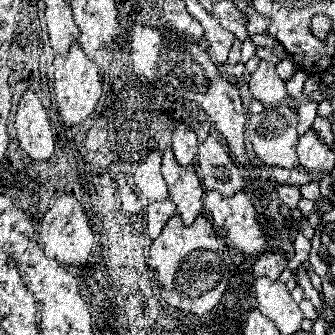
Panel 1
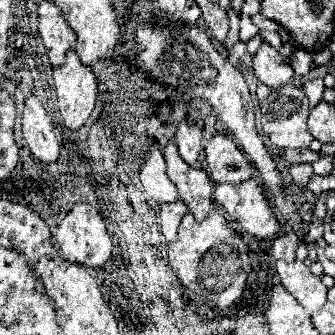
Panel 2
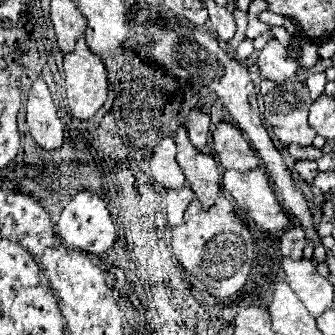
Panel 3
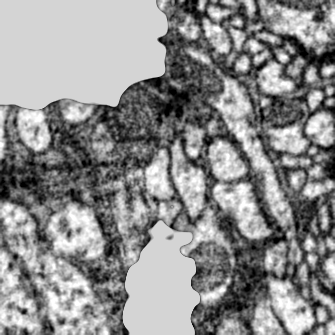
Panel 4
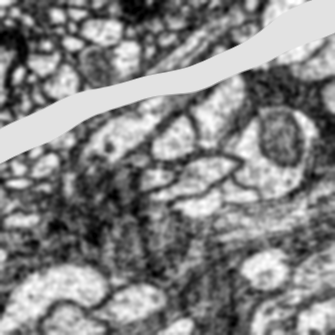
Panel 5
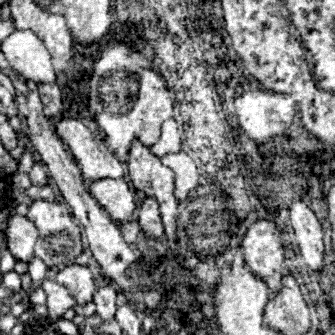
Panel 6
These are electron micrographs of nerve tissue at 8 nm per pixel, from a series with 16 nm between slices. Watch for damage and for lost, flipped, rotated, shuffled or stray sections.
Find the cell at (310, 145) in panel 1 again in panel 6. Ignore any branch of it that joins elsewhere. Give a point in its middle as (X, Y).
(20, 233)

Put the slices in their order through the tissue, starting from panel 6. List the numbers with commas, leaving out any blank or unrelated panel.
6, 5, 4, 3, 2, 1

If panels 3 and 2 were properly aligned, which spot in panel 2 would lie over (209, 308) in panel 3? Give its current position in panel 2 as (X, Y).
(209, 321)

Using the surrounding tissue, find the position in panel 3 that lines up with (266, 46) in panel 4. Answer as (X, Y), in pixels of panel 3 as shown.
(267, 26)

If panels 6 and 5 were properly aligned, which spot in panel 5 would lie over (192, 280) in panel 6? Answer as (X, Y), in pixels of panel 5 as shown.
(99, 236)

